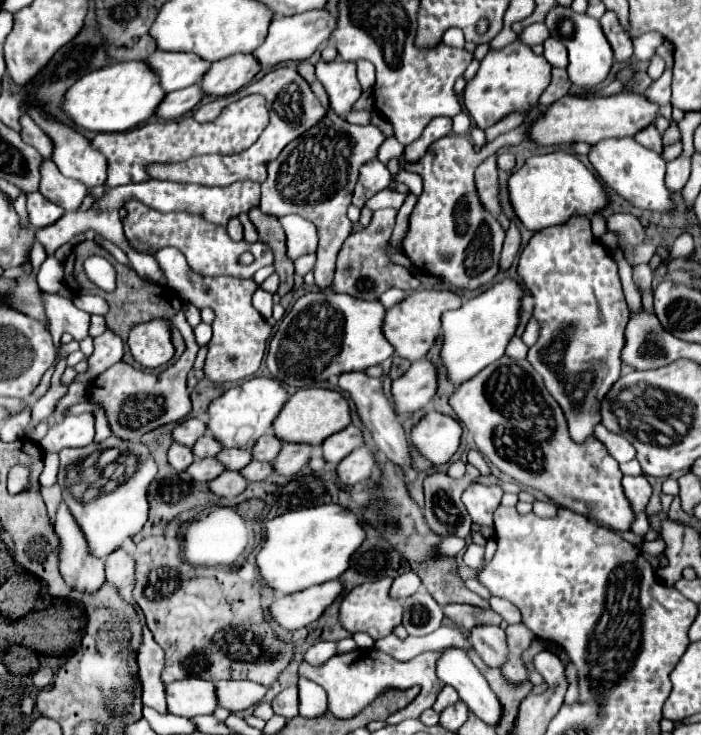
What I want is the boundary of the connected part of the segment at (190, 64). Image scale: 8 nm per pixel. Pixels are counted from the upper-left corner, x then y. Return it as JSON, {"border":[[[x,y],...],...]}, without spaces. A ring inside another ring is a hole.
{"border":[[[154,51],[154,55],[146,59],[146,65],[154,71],[154,75],[158,75],[158,83],[162,83],[166,93],[198,83],[198,79],[210,67],[210,63],[196,55],[168,51]]]}

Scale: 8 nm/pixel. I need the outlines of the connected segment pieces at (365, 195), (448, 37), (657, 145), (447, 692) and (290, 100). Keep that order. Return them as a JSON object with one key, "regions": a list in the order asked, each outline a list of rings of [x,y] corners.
{"regions":[[[[378,159],[366,163],[360,169],[360,177],[354,189],[354,199],[352,203],[362,209],[366,205],[366,201],[376,195],[378,191],[382,191],[386,185],[390,183],[390,171],[386,169],[386,165],[382,165]]],[[[450,27],[450,31],[446,31],[446,35],[442,35],[442,43],[460,47],[462,45],[462,31],[458,27]]],[[[654,125],[644,127],[642,131],[638,131],[638,135],[636,135],[634,139],[636,139],[640,145],[644,145],[644,147],[648,147],[648,149],[652,149],[652,151],[662,153],[662,139],[660,139],[660,133],[656,131],[656,127],[654,127]]],[[[446,685],[442,691],[440,691],[440,695],[438,695],[438,699],[436,699],[436,703],[434,703],[434,709],[440,713],[444,707],[448,707],[448,705],[452,705],[452,703],[456,703],[460,697],[458,697],[458,693],[454,691],[454,687],[450,687],[450,685]]],[[[278,67],[274,71],[268,71],[262,79],[252,81],[250,85],[242,87],[240,91],[236,91],[232,95],[218,97],[214,101],[200,105],[198,109],[192,111],[192,119],[196,119],[196,121],[216,119],[228,103],[232,103],[244,95],[250,95],[250,93],[264,95],[266,107],[270,113],[268,127],[262,131],[260,139],[250,149],[246,149],[238,155],[196,155],[182,163],[150,163],[150,165],[146,165],[146,173],[152,177],[158,177],[158,179],[170,179],[170,181],[180,181],[180,183],[230,185],[234,181],[244,181],[244,179],[262,183],[266,179],[268,163],[274,161],[290,141],[300,137],[304,131],[308,131],[312,125],[316,125],[326,115],[326,109],[320,105],[316,95],[310,91],[310,85],[302,79],[302,75],[298,75],[298,69],[296,67]]]]}

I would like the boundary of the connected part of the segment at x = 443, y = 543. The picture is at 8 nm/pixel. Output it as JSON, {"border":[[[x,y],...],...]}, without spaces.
{"border":[[[442,535],[440,543],[436,545],[436,555],[438,557],[456,557],[462,553],[466,547],[466,541],[456,537],[456,535]]]}

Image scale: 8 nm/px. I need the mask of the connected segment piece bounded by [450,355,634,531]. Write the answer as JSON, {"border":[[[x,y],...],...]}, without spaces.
{"border":[[[504,355],[490,367],[482,369],[482,373],[462,383],[452,393],[450,405],[472,433],[478,451],[488,457],[488,461],[492,461],[502,473],[510,475],[516,483],[542,491],[556,505],[580,513],[590,521],[598,521],[614,531],[630,531],[634,511],[622,491],[622,471],[618,469],[618,463],[608,455],[606,447],[596,437],[590,439],[590,443],[574,443],[570,439],[562,409],[558,407],[556,399],[546,391],[542,377],[526,359],[520,361]]]}

